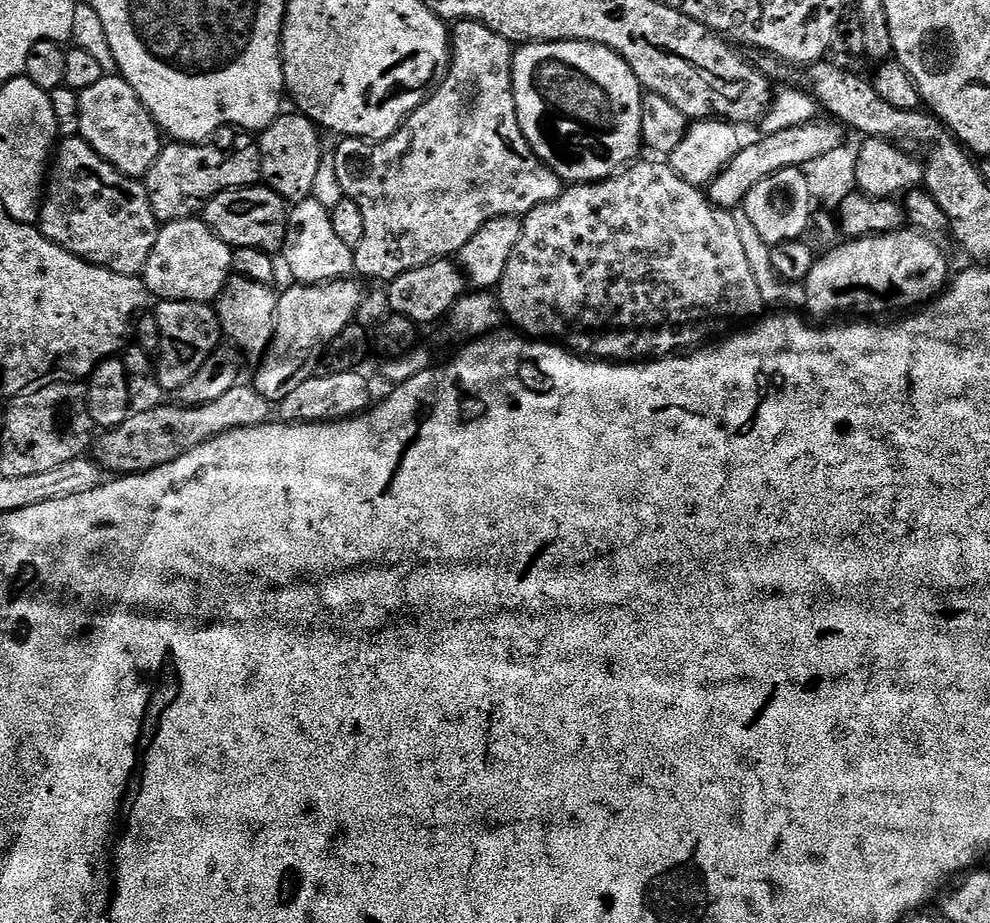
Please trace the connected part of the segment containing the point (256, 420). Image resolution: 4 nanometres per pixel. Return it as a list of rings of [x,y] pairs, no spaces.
[[[241,382],[227,394],[222,394],[218,402],[206,402],[202,406],[189,408],[179,402],[165,402],[155,410],[132,412],[122,426],[114,426],[95,437],[94,459],[105,473],[133,476],[154,470],[166,462],[174,462],[174,458],[186,454],[194,446],[230,430],[269,423],[273,416],[273,401],[262,398],[251,383]]]

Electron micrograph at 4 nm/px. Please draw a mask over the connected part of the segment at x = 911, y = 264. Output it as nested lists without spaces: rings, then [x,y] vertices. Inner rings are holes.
[[[897,230],[883,232],[877,236],[863,236],[857,240],[848,238],[843,242],[845,244],[830,249],[825,256],[821,255],[813,264],[808,277],[802,281],[806,290],[804,308],[813,321],[831,321],[833,319],[831,318],[832,308],[873,308],[876,312],[884,312],[889,304],[892,308],[912,310],[935,300],[949,283],[948,260],[944,257],[943,250],[936,245],[938,243],[933,237],[923,232]]]

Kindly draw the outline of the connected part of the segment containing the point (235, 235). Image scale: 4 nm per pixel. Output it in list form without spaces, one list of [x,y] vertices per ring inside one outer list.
[[[253,186],[218,194],[204,206],[202,219],[231,249],[253,248],[276,254],[284,247],[289,211],[289,205],[277,192],[267,186]]]

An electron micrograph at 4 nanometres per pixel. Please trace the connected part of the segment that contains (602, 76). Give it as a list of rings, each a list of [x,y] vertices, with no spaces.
[[[590,42],[521,44],[512,53],[512,89],[518,122],[532,153],[565,185],[605,180],[641,155],[642,89],[634,70],[614,50]]]

